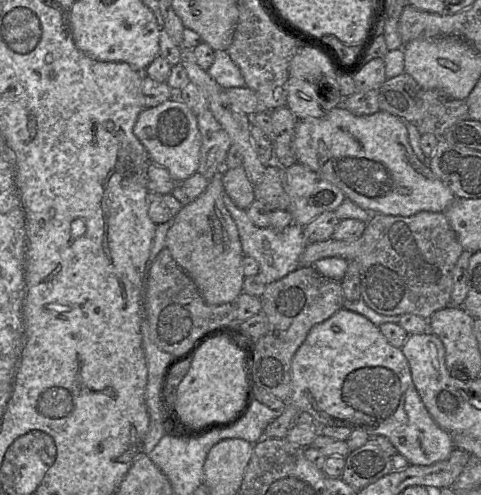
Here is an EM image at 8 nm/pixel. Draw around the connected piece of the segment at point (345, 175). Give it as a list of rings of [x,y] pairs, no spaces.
[[[337,106],[320,118],[297,119],[294,147],[298,163],[339,188],[345,198],[369,213],[409,217],[424,211],[444,212],[456,199],[430,167],[413,152],[405,122],[387,111],[356,115],[344,106]]]

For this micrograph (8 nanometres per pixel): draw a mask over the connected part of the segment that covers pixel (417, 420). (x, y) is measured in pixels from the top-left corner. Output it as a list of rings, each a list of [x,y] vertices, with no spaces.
[[[345,308],[314,325],[297,349],[291,365],[290,397],[278,418],[266,427],[264,438],[285,438],[301,412],[311,414],[319,427],[346,427],[363,430],[371,438],[387,437],[409,465],[430,466],[444,461],[455,448],[450,433],[433,420],[423,404],[401,349],[392,346],[369,319]]]

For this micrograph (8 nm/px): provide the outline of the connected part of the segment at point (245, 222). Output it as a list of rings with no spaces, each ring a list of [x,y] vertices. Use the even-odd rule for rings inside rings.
[[[225,193],[223,203],[237,226],[243,254],[258,262],[258,274],[264,284],[273,283],[299,267],[300,256],[308,244],[304,227],[292,223],[281,231],[270,227],[260,228],[249,219],[246,210],[237,207]]]

